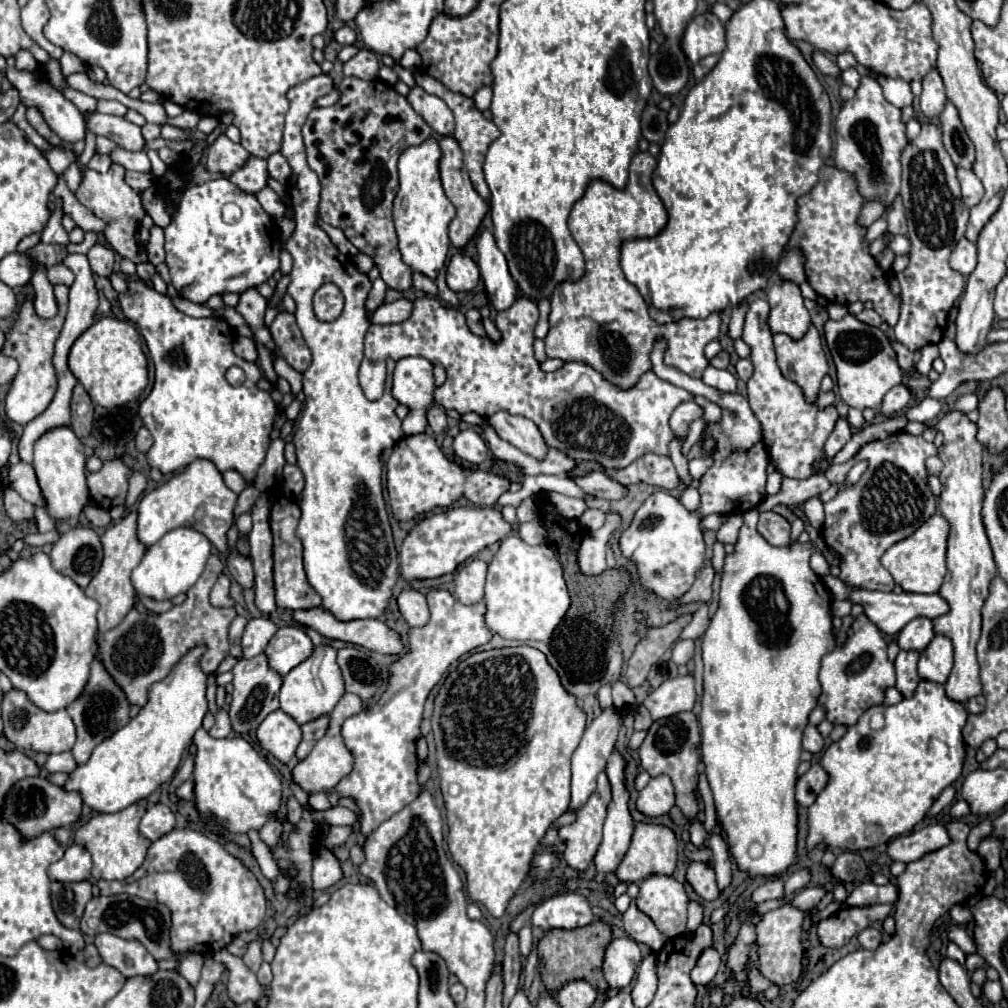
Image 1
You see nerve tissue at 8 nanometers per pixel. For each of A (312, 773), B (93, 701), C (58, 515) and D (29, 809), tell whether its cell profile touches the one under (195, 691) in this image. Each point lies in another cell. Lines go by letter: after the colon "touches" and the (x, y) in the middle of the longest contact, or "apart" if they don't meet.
A: apart
B: touches (102, 741)
C: apart
D: touches (77, 793)

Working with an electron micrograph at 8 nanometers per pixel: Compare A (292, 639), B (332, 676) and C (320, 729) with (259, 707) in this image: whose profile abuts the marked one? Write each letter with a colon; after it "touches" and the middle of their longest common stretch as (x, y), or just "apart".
A: touches (270, 667)
B: touches (278, 693)
C: apart

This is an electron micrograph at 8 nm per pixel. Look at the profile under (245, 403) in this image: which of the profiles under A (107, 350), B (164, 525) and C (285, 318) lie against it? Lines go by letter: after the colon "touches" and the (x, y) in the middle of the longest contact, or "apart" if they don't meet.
A: touches (134, 326)
B: touches (209, 461)
C: apart

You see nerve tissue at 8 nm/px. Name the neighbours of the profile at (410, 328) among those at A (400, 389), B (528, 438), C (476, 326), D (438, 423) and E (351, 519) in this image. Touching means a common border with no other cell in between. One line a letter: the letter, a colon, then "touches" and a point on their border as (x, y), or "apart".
A: touches (417, 355)
B: touches (525, 417)
C: touches (470, 329)
D: touches (441, 407)
E: touches (367, 397)

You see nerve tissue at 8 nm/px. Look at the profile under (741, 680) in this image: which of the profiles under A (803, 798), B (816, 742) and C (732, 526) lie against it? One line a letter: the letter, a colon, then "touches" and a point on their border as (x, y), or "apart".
A: touches (794, 793)
B: touches (802, 736)
C: touches (739, 529)

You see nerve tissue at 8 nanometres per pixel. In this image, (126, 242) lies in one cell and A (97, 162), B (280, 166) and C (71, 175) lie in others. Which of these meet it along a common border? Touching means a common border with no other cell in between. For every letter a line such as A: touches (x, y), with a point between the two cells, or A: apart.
A: touches (98, 171)
B: apart
C: touches (80, 183)

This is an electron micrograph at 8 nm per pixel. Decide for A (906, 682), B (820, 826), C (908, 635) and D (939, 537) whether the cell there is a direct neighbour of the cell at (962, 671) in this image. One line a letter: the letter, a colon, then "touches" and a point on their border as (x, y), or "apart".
A: apart
B: touches (949, 697)
C: touches (932, 626)
D: touches (946, 547)

